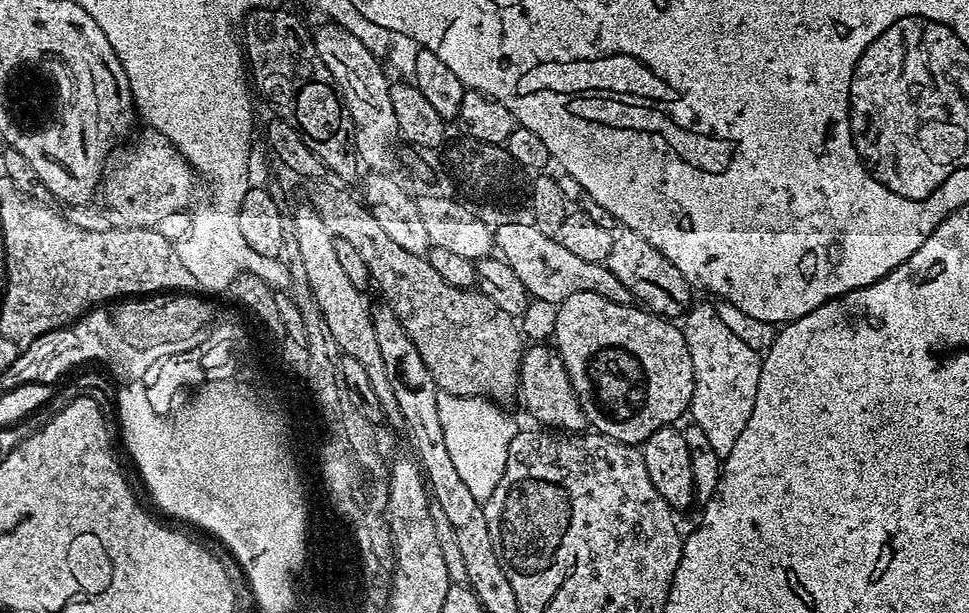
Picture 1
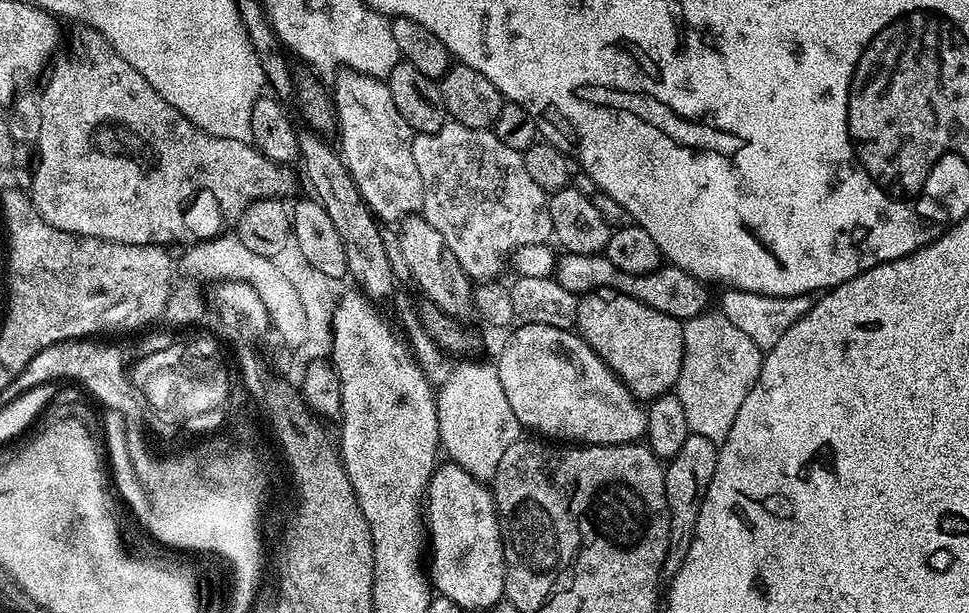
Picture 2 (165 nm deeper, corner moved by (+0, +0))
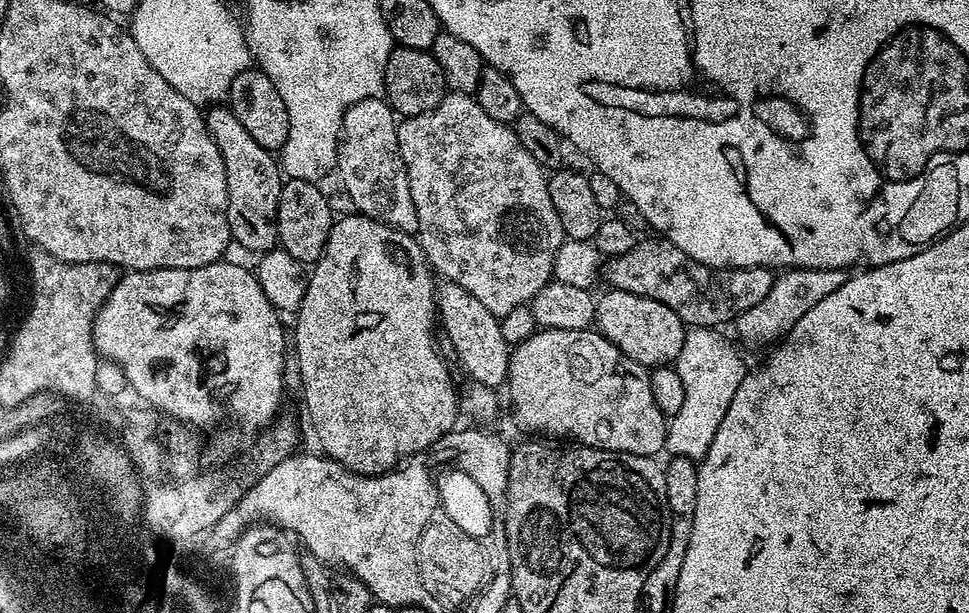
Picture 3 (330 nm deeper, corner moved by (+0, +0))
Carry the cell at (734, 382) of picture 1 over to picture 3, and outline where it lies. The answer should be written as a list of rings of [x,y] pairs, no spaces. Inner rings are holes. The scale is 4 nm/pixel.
[[[689,327],[684,334],[684,341],[682,342],[682,350],[678,354],[676,363],[674,365],[678,378],[682,378],[682,386],[686,390],[686,398],[682,401],[682,406],[678,409],[678,414],[674,414],[668,420],[668,433],[666,434],[666,442],[664,447],[669,457],[685,456],[691,460],[700,462],[703,461],[705,454],[710,450],[710,442],[714,442],[714,434],[718,434],[718,426],[722,426],[722,418],[726,418],[726,410],[730,410],[730,402],[734,402],[734,394],[738,394],[738,386],[742,386],[746,375],[746,367],[744,368],[744,360],[740,357],[740,352],[723,336],[723,331],[715,328],[694,328]]]

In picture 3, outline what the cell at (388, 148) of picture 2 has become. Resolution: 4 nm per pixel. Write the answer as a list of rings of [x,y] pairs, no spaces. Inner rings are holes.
[[[384,98],[356,102],[344,115],[340,150],[335,171],[340,172],[340,186],[352,197],[357,213],[409,234],[418,226],[417,210],[410,194],[409,174],[402,162],[398,144],[398,117]]]

